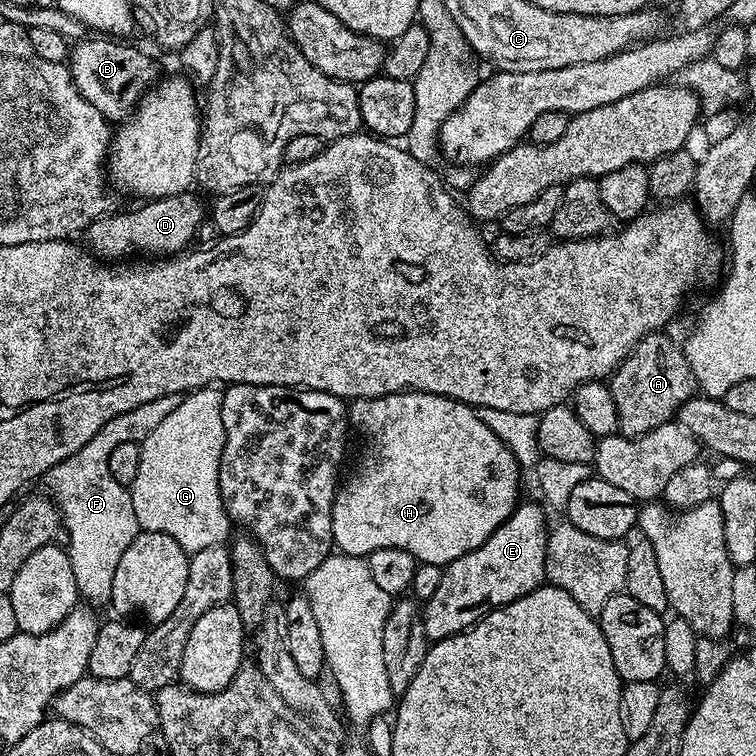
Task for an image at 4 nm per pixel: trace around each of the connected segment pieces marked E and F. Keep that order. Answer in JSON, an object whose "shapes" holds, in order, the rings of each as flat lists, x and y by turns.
{"shapes":[[[517,503,512,517,502,522,485,544,444,568,438,590,422,604,424,630,429,641,445,640,464,632,486,613,530,594,545,583,546,542,550,528,544,525,545,509,539,503,524,503]],[[163,396,154,398,154,402,146,402,126,414,118,414,82,446,70,458,57,464,50,473,54,503,60,509,62,528,68,532,66,551,74,566,74,582,76,591,84,596,89,605,107,605,112,598,114,570,118,570,118,561,126,554,126,546,134,542,141,532,138,518,134,518,134,502,132,493,110,474,110,454,114,446,121,442,142,442,159,426,162,418,178,406,180,396]]]}

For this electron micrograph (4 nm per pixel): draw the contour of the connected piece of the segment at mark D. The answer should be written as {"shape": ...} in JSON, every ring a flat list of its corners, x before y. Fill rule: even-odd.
{"shape":[[193,191,168,195,166,198,147,201,130,214,105,214,85,229,87,247,106,260,129,257,134,250,154,252,153,255,178,254,185,251,197,237,198,228,206,218,206,208]]}

